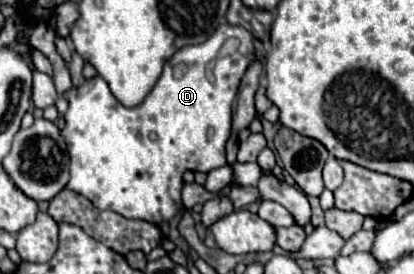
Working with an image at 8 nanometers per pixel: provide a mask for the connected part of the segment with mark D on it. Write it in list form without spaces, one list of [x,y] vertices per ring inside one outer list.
[[[220,26],[206,42],[202,44],[196,44],[196,46],[184,46],[180,48],[164,66],[164,72],[160,76],[160,80],[156,82],[156,86],[152,88],[152,92],[146,96],[146,100],[138,106],[138,108],[126,108],[122,106],[110,92],[108,84],[96,76],[92,80],[86,80],[80,88],[70,88],[66,92],[68,96],[68,112],[64,114],[64,120],[66,120],[66,128],[62,130],[62,136],[66,138],[66,144],[68,144],[68,152],[70,152],[70,182],[68,182],[68,188],[86,196],[96,208],[102,208],[102,210],[112,210],[112,212],[118,212],[120,216],[126,216],[126,218],[132,218],[132,220],[146,220],[146,222],[152,222],[152,224],[162,224],[162,222],[168,222],[172,220],[182,208],[182,200],[180,200],[180,192],[182,192],[182,174],[186,170],[192,170],[192,172],[212,172],[214,168],[220,168],[220,166],[226,166],[226,154],[224,154],[224,144],[230,136],[230,124],[232,124],[232,102],[236,98],[236,92],[238,92],[238,86],[240,86],[240,80],[242,76],[246,74],[248,66],[252,64],[254,60],[254,38],[250,32],[246,32],[242,26]]]

